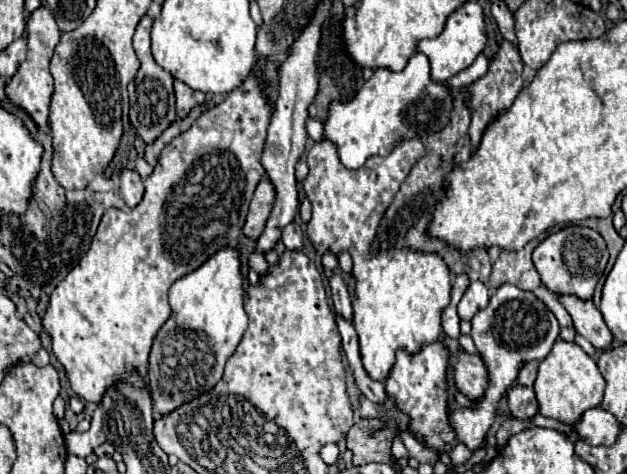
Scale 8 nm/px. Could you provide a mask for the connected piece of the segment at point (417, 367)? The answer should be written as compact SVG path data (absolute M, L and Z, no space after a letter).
M434 341L422 351L410 355L408 351L398 349L396 351L396 363L390 369L390 375L386 377L386 395L394 401L396 409L408 415L408 427L410 433L422 441L424 447L434 449L436 453L450 453L452 447L458 441L456 431L450 423L450 409L448 409L448 381L446 381L446 369L452 353L448 345L442 341Z

